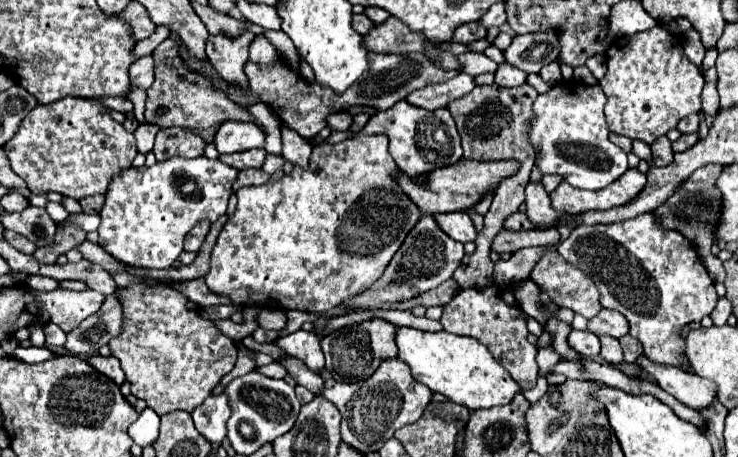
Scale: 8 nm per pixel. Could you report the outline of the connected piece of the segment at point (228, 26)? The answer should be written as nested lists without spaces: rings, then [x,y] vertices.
[[[190,2],[192,8],[196,8],[196,14],[200,16],[200,20],[204,22],[204,26],[208,28],[208,32],[218,34],[218,32],[228,32],[230,36],[238,36],[246,26],[244,22],[238,22],[226,14],[220,14],[216,10],[212,10],[210,6],[198,4],[198,2]]]

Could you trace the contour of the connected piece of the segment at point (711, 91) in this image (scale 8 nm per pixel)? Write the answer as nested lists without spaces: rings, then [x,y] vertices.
[[[716,68],[702,70],[704,74],[704,90],[702,90],[702,110],[708,116],[716,116],[718,112],[718,92],[716,92]]]

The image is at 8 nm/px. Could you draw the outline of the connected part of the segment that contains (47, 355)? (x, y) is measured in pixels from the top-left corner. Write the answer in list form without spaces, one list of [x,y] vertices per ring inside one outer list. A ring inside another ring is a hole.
[[[18,346],[18,348],[14,350],[14,354],[12,354],[12,356],[14,356],[14,358],[18,358],[18,360],[22,360],[22,362],[28,362],[28,364],[44,362],[44,360],[54,358],[54,354],[52,354],[50,350],[46,350],[46,348],[36,348],[36,346],[28,346],[28,348]]]

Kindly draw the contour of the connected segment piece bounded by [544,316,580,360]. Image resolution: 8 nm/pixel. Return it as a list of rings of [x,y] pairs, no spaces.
[[[554,316],[548,320],[548,324],[546,324],[546,328],[544,330],[548,330],[550,334],[552,334],[552,348],[562,356],[562,360],[580,360],[580,356],[568,346],[568,342],[566,342],[566,336],[570,334],[570,330],[572,330],[572,326],[570,324],[566,324],[566,322],[560,322],[560,320],[556,320]]]

